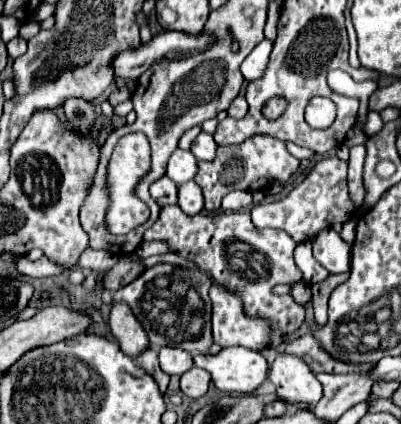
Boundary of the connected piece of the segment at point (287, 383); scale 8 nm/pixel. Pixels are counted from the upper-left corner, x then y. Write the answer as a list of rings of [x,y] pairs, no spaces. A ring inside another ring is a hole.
[[[280,353],[280,355],[274,359],[274,363],[270,365],[270,375],[268,375],[268,379],[276,385],[276,393],[278,393],[280,397],[284,397],[284,401],[288,401],[288,405],[292,405],[292,401],[294,401],[294,403],[302,401],[302,403],[316,405],[316,403],[320,401],[320,397],[322,397],[322,385],[320,385],[320,381],[318,381],[316,375],[312,373],[312,369],[310,369],[300,357],[296,357],[296,355]]]

